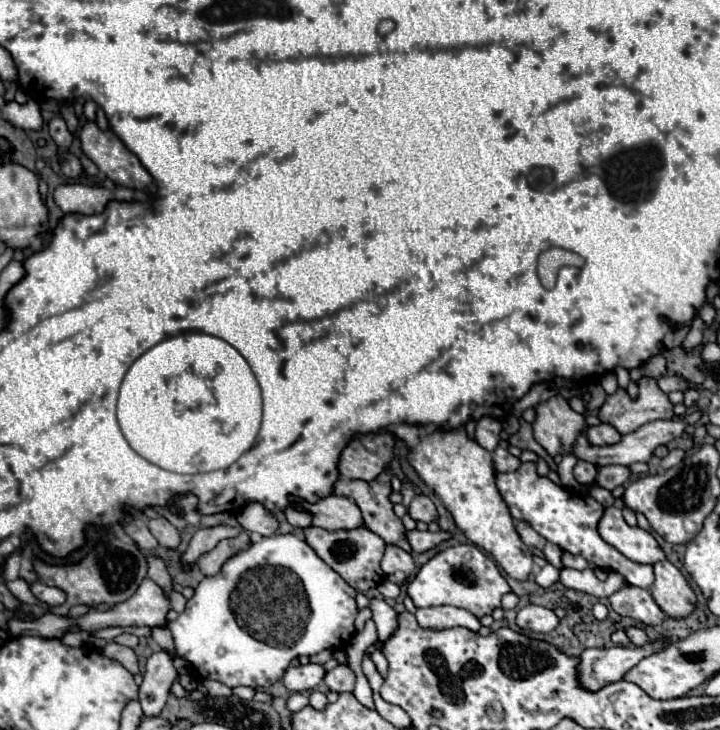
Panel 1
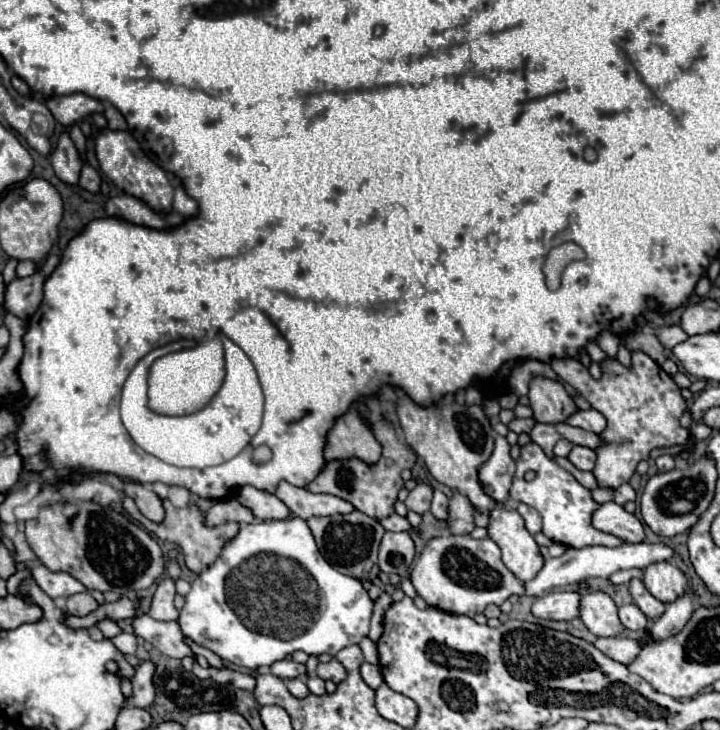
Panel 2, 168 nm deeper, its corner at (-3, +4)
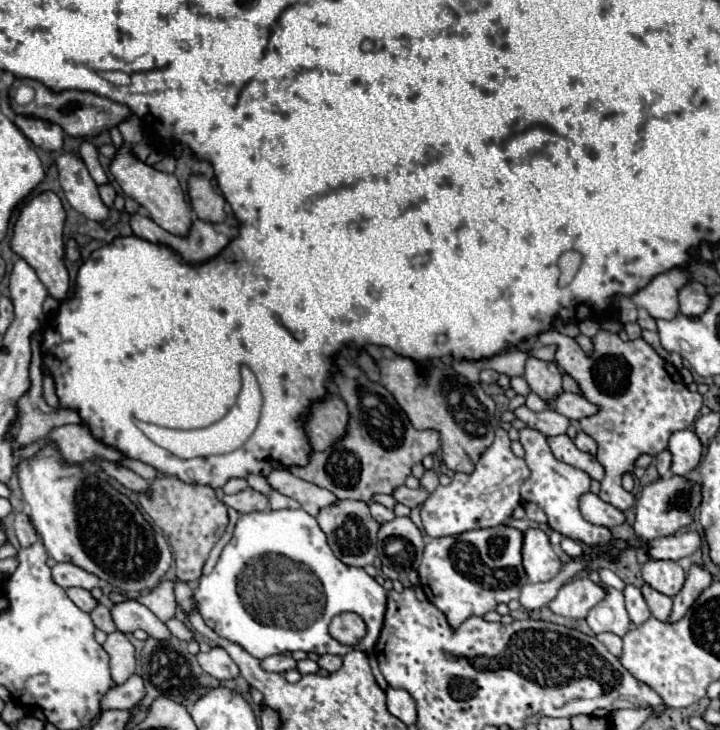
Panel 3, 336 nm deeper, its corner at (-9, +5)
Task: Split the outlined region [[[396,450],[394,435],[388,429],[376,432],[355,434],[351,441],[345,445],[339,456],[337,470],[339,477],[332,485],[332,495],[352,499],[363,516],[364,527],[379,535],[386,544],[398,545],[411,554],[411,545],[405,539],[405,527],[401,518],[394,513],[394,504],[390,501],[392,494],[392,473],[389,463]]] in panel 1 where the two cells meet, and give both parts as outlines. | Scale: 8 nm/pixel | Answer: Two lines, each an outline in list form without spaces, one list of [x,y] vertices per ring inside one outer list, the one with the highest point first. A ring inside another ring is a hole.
[[[388,429],[355,434],[339,456],[337,470],[344,479],[373,481],[394,457],[394,435]]]
[[[385,468],[376,479],[370,482],[362,481],[361,479],[344,479],[339,476],[335,484],[332,485],[332,495],[347,497],[357,504],[363,516],[364,527],[379,535],[386,544],[398,545],[401,549],[411,554],[411,545],[409,545],[404,536],[405,527],[401,518],[395,515],[394,504],[390,501],[392,492],[392,473],[389,468]]]

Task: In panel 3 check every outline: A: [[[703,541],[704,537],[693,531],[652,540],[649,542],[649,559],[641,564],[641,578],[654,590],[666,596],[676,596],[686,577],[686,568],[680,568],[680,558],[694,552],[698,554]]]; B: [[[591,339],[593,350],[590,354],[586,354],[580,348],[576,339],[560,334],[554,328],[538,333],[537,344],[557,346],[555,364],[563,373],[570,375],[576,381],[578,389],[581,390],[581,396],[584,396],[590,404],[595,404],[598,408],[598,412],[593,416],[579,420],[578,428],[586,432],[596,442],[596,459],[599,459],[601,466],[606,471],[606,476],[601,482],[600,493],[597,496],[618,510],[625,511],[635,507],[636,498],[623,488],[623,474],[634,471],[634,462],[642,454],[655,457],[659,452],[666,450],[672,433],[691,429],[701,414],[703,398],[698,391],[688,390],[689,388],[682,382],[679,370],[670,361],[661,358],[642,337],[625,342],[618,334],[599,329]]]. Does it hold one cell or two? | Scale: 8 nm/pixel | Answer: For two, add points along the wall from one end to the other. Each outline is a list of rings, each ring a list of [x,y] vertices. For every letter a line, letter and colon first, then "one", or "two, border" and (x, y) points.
A: two, border (649, 558), (674, 559), (679, 562)
B: one

